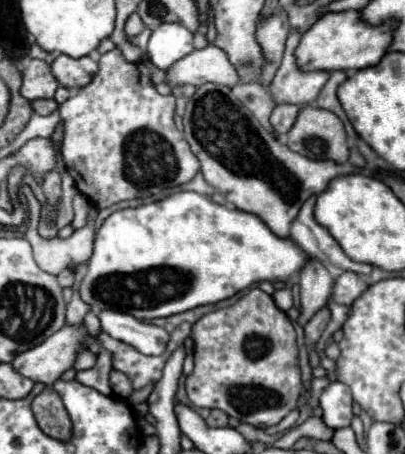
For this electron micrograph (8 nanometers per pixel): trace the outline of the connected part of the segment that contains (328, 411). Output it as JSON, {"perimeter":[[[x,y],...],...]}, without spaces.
{"perimeter":[[[331,383],[323,389],[319,397],[319,405],[323,409],[323,421],[331,429],[341,429],[351,423],[353,417],[353,399],[351,391],[345,383]]]}

